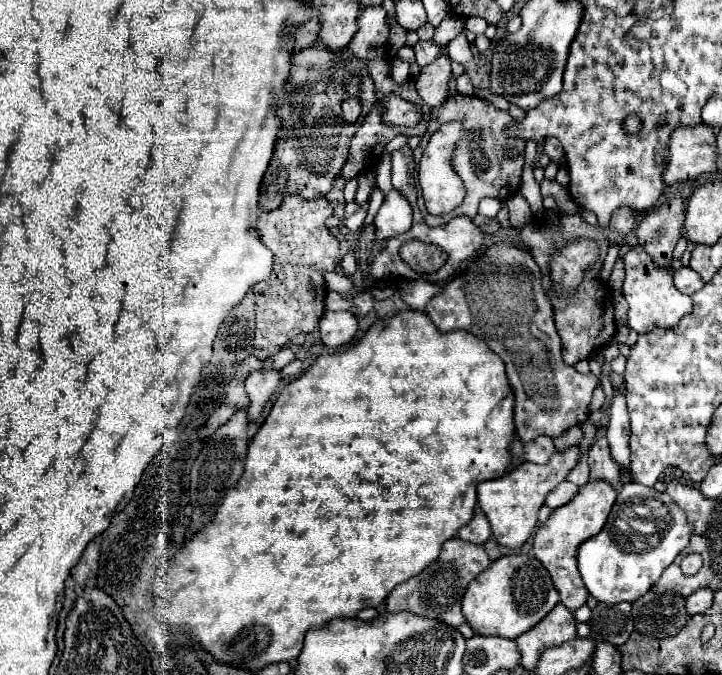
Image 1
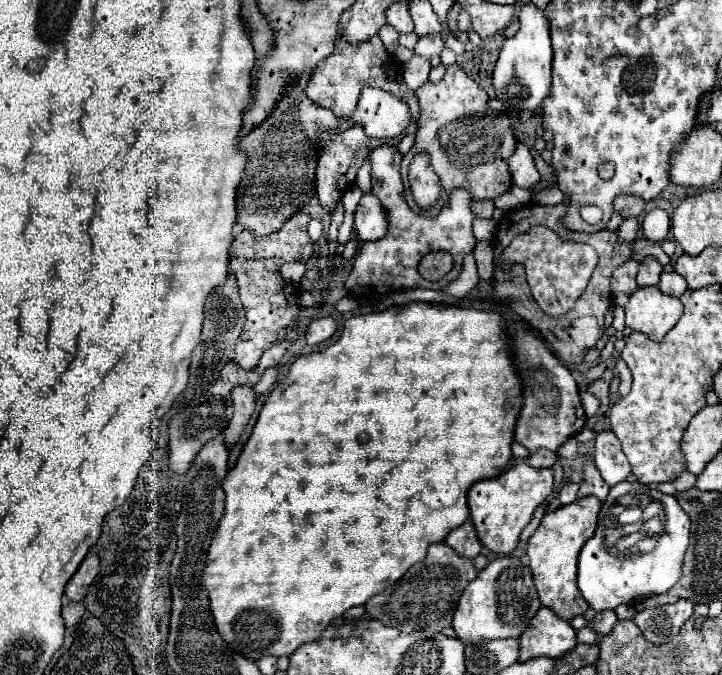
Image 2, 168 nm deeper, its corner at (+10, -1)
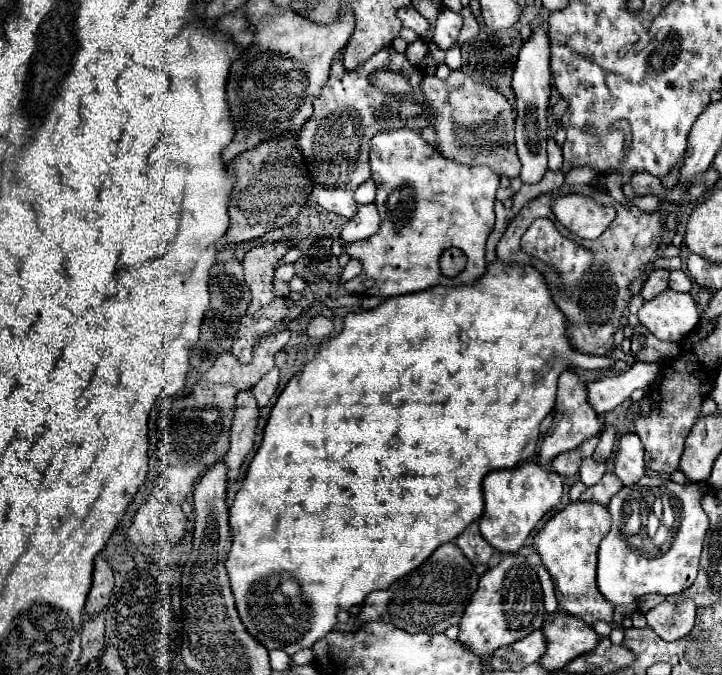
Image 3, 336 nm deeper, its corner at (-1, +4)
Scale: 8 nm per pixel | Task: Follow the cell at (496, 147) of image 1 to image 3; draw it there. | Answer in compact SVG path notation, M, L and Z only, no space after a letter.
M452 71L448 79L444 81L438 79L436 75L426 75L422 81L422 91L426 95L426 105L432 107L434 111L432 125L438 135L438 151L446 159L452 159L464 165L488 165L498 175L508 175L510 179L520 173L520 161L518 161L516 145L514 145L514 109L502 93L494 91L492 87L474 83L462 71Z

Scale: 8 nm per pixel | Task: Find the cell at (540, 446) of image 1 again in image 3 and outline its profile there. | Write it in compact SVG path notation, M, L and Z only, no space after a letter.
M594 437L594 439L590 439L590 441L584 441L584 445L572 449L572 451L560 453L560 455L550 463L552 471L556 471L556 473L560 473L560 475L564 475L564 477L574 477L574 475L578 473L578 469L580 469L582 459L590 457L590 455L594 453L596 445L598 445L598 437Z

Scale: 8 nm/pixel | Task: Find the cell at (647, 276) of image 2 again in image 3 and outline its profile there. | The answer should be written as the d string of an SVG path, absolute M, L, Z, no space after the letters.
M654 271L654 273L650 273L650 277L646 279L640 295L642 295L646 301L650 301L650 299L656 297L658 293L666 291L666 289L668 289L668 277L670 277L670 271Z

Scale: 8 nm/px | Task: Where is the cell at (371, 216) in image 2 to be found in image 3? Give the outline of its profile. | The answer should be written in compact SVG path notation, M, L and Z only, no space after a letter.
M358 205L356 217L348 219L346 225L342 227L340 239L342 243L352 243L352 241L362 241L370 235L374 235L380 227L380 215L376 211L376 205Z

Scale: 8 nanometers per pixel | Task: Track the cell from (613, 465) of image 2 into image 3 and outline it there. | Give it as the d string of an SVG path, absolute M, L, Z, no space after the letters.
M628 433L620 437L620 447L614 457L614 473L624 485L634 485L646 473L644 447L638 435Z

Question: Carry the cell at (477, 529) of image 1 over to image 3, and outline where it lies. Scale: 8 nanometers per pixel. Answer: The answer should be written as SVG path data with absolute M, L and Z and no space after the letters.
M473 522L458 539L456 545L462 549L462 553L476 565L476 563L488 563L494 549L482 539L480 531L478 531L478 522Z

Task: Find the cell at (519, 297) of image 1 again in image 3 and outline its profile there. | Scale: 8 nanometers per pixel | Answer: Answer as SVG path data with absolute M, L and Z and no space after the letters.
M564 371L558 379L558 397L556 397L556 407L554 407L554 425L552 425L552 433L546 433L540 453L538 453L538 463L542 467L548 467L548 463L560 455L566 453L570 449L576 449L580 443L592 439L592 437L600 437L604 423L598 419L598 415L590 409L588 401L586 401L586 387L580 383L578 375L574 371Z

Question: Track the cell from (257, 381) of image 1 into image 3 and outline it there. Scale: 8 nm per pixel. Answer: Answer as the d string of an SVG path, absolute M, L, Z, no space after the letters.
M242 391L236 397L236 413L230 429L230 449L224 455L224 463L228 467L228 485L232 485L240 477L240 467L244 457L250 453L256 435L258 407L252 391Z

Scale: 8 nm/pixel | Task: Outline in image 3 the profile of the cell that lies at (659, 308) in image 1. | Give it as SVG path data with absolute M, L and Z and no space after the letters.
M672 289L646 301L638 311L638 319L654 337L674 343L698 325L698 315L700 311L690 293L676 293Z

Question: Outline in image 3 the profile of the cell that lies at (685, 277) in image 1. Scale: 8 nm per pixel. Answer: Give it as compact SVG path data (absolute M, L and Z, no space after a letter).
M672 271L670 273L670 289L686 293L686 291L692 289L692 281L684 271Z

